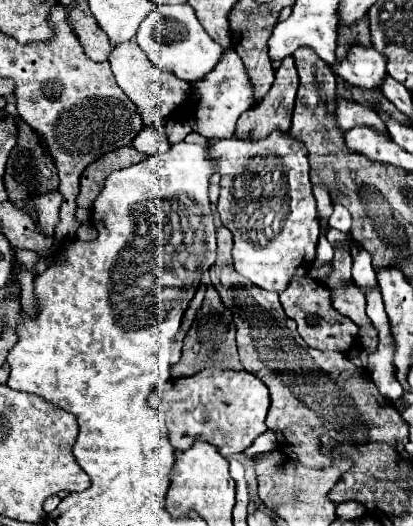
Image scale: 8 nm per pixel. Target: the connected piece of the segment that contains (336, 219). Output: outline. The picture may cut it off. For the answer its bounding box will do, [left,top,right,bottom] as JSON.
[329,205,351,233]

